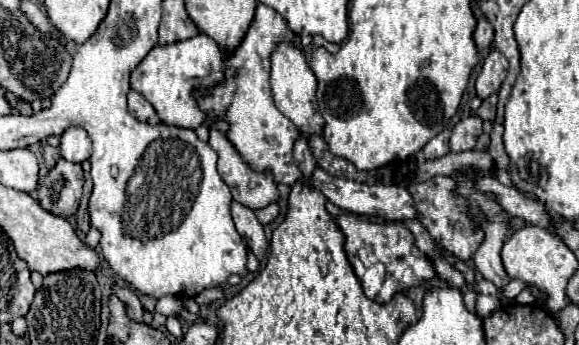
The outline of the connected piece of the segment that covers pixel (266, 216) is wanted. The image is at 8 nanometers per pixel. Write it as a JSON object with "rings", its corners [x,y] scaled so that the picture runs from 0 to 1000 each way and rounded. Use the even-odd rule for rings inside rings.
{"rings":[[[466,591],[466,597],[459,597],[459,603],[449,603],[449,609],[442,609],[442,632],[449,638],[449,649],[453,655],[463,655],[477,626],[480,626],[480,591]]]}

